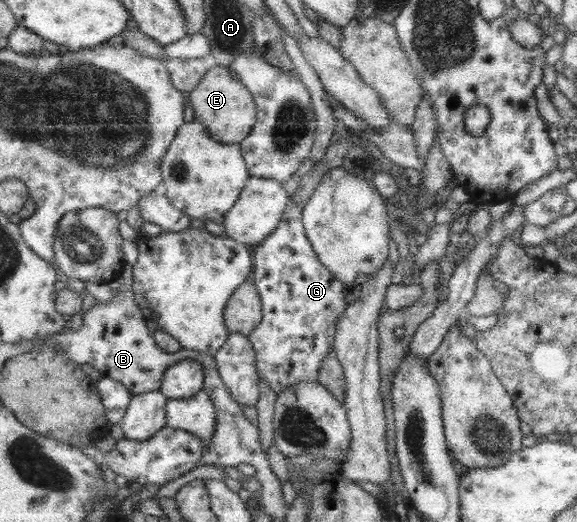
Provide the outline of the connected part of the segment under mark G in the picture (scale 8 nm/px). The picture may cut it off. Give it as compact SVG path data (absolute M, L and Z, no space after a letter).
M292 200L277 230L266 238L265 242L253 248L253 281L261 294L263 321L248 337L257 354L261 379L270 385L276 394L285 392L291 386L301 385L302 382L319 383L323 358L332 352L332 346L336 341L338 321L344 318L346 309L356 296L355 292L346 295L346 287L350 292L351 285L346 285L338 279L336 274L318 258L317 251L306 235L303 208L299 202Z

